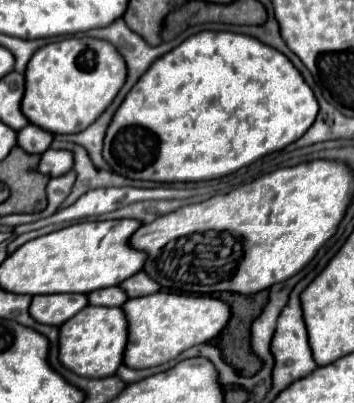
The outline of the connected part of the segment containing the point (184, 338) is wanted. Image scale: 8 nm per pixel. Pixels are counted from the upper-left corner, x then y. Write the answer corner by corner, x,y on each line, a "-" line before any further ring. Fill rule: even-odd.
143,270
123,280
121,288
131,298
121,306
129,326
123,364
135,370
165,364
175,356
179,356
183,350
213,340
227,326
231,316
229,306
221,300
207,296
181,296
181,294
159,292
159,284
153,282

